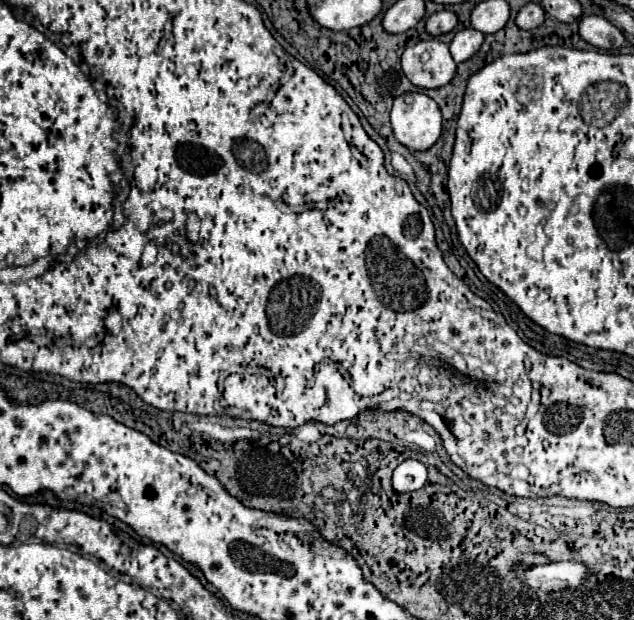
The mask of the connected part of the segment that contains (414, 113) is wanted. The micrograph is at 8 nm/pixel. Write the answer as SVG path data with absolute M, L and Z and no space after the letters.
M404 93L390 111L394 137L410 151L430 149L442 133L442 115L434 99L424 93Z

